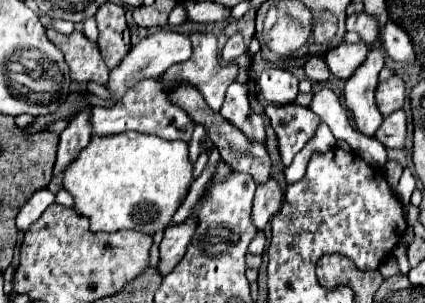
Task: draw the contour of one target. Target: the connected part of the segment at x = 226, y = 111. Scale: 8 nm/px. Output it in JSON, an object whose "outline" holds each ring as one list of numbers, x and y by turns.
{"outline":[[233,82,229,86,225,102,223,102,219,112,225,120,229,120,233,126,237,126,245,136,255,138,259,142,265,142,263,118,253,112,253,108,249,104,249,92,247,92,245,84]]}

